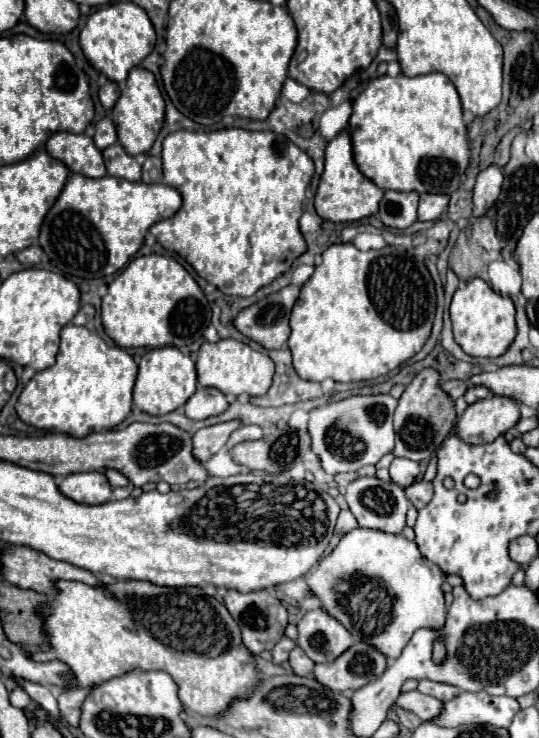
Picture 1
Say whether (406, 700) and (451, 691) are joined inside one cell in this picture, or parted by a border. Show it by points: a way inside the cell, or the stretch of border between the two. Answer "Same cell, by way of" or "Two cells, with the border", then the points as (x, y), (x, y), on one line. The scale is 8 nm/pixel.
Two cells, with the border (430, 696), (433, 696), (434, 698), (443, 701)

